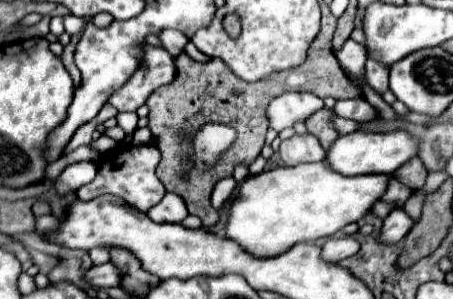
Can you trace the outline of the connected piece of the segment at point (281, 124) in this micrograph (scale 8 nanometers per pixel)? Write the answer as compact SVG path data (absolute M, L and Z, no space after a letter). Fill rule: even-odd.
M287 92L275 100L271 100L269 108L267 108L267 118L269 118L269 126L277 132L281 132L283 128L293 126L293 122L297 120L305 120L307 116L311 116L313 112L323 108L323 100L315 94L295 94L295 92Z

